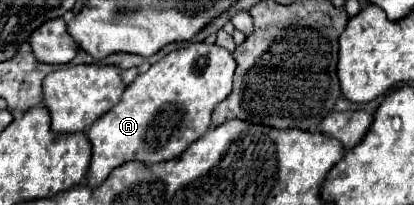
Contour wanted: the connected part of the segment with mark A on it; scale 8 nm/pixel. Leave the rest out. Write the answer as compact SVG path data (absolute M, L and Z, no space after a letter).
M190 43L188 47L168 53L146 73L138 75L124 89L120 103L86 131L92 145L86 183L98 187L112 169L128 161L152 165L184 153L190 143L208 131L212 109L230 95L234 69L236 61L224 47Z

